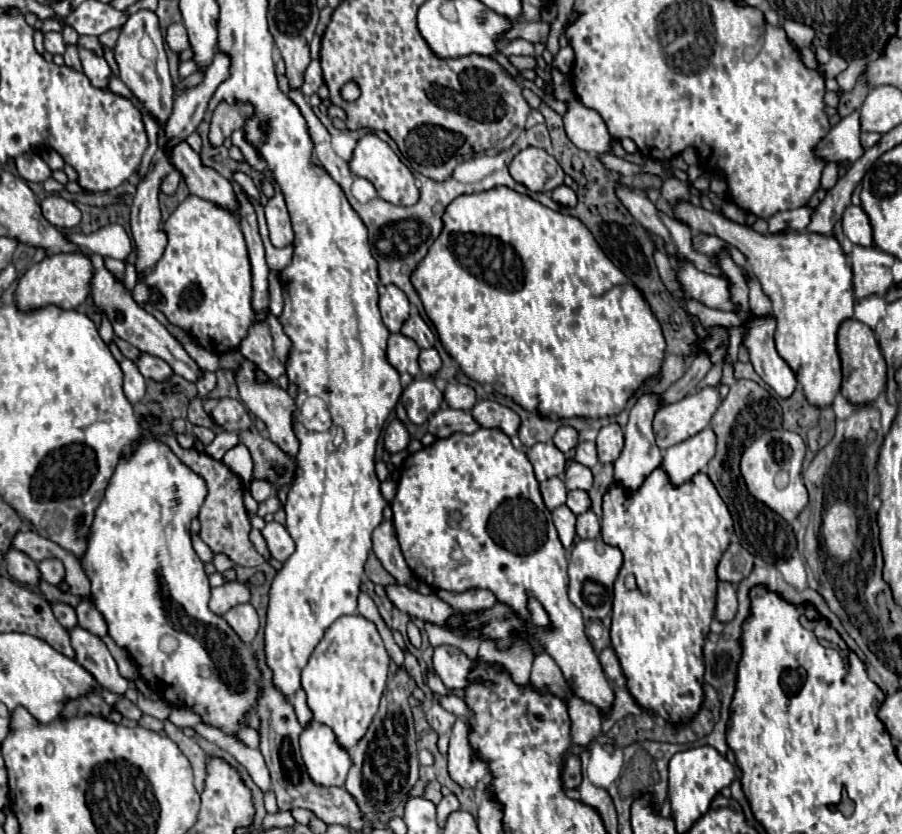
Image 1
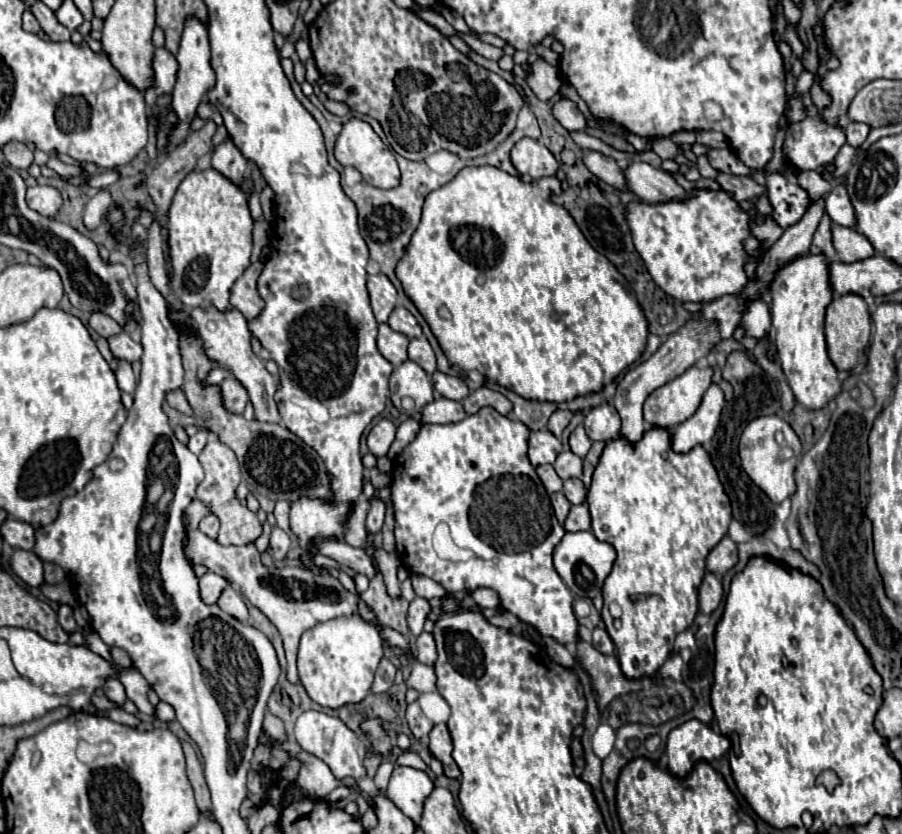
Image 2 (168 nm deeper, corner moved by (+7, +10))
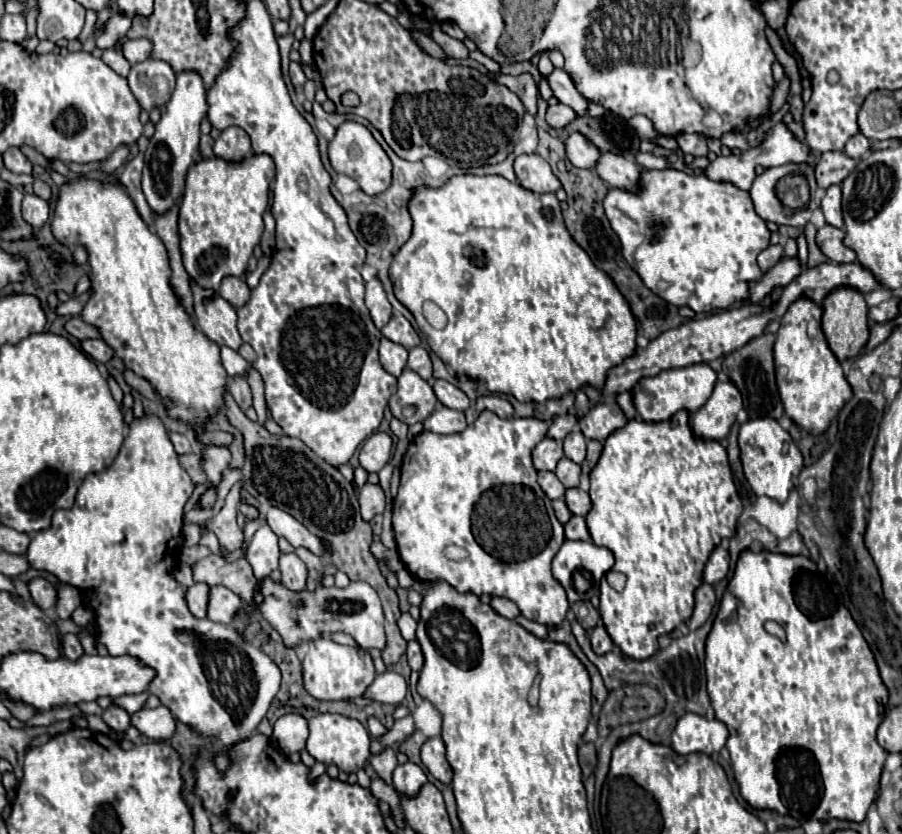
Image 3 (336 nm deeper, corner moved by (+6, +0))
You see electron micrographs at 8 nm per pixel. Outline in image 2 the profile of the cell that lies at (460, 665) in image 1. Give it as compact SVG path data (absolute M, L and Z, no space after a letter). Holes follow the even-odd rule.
M420 633L416 637L416 659L424 665L434 665L436 661L436 645L430 633Z

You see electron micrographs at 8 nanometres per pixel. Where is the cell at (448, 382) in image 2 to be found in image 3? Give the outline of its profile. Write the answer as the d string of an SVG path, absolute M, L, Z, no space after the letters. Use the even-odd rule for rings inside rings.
M435 379L433 383L433 391L437 395L437 399L449 407L449 409L457 409L457 411L465 411L469 407L469 399L467 395L457 389L455 385L451 385L449 381L443 381L443 379Z

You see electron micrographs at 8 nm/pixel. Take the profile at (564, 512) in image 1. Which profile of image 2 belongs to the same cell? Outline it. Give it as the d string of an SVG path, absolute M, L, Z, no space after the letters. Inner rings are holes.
M552 493L550 501L552 501L552 507L554 507L554 513L556 513L558 521L564 523L564 519L566 519L566 515L570 511L570 501L564 497L564 493Z

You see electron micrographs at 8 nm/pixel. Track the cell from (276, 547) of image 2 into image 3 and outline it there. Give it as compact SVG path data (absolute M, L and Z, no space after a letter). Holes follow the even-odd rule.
M283 553L279 559L279 571L281 571L281 581L289 589L305 589L305 579L307 579L307 567L305 563L295 555L295 553Z

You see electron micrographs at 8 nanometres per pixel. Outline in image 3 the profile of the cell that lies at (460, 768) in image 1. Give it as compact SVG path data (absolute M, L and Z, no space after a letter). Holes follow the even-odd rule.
M433 737L425 741L425 745L421 747L421 761L435 779L439 779L445 785L451 783L451 767L447 763L445 743L441 737Z

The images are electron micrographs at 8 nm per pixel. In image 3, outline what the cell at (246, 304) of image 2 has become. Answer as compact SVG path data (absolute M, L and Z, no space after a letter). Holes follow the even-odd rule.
M225 277L223 285L219 287L219 295L233 307L243 307L251 297L251 289L239 277Z

